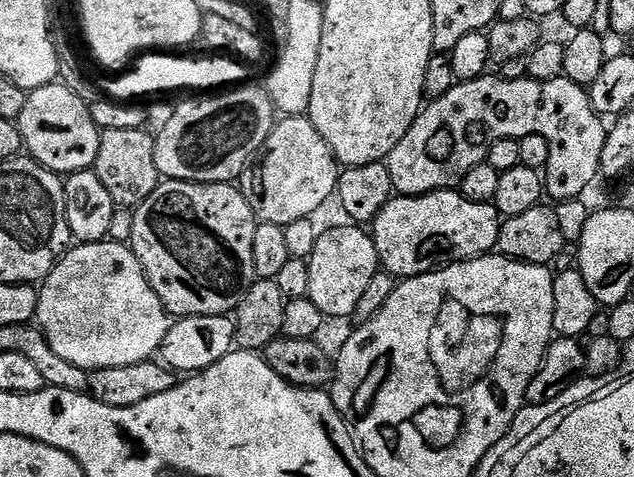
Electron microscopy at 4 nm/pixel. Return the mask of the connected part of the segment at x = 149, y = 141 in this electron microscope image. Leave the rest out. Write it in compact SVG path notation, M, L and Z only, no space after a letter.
M112 128L101 131L100 152L96 152L93 171L100 176L104 188L112 196L115 207L137 208L152 192L156 192L160 175L156 168L155 135L149 134L149 129L143 128Z

